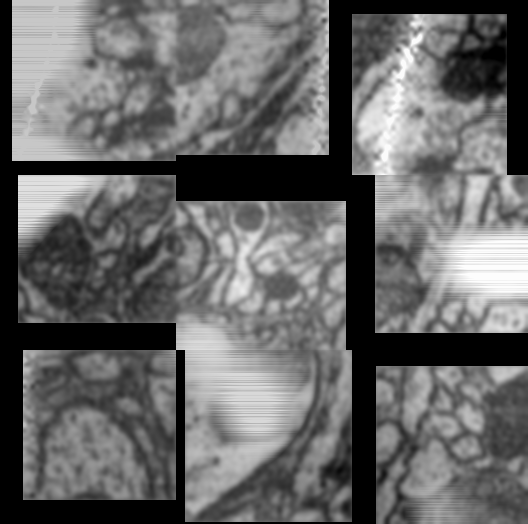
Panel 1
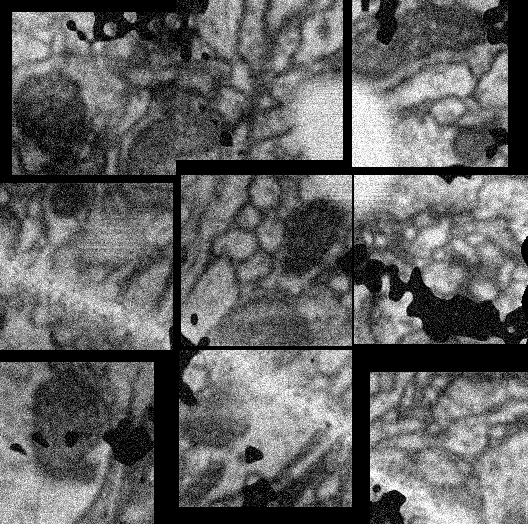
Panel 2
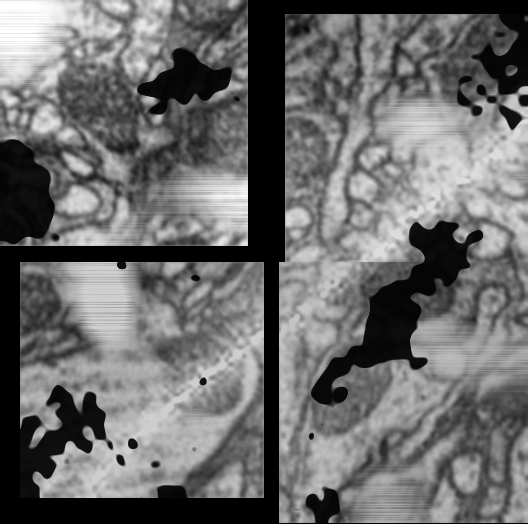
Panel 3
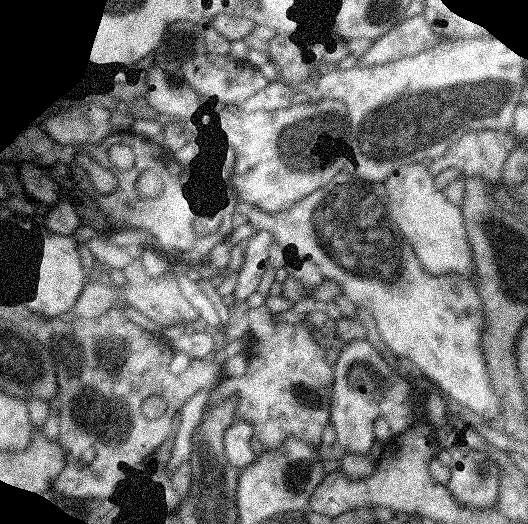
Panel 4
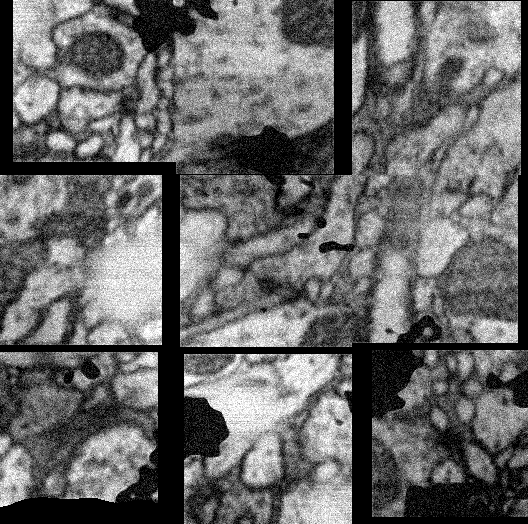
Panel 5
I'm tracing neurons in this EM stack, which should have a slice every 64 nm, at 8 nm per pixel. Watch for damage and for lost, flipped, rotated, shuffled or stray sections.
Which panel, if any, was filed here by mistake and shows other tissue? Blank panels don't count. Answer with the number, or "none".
4

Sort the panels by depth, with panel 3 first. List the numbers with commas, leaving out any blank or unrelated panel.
3, 1, 2, 5

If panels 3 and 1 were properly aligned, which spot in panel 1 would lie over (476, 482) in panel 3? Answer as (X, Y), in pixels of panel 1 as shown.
(300, 146)

